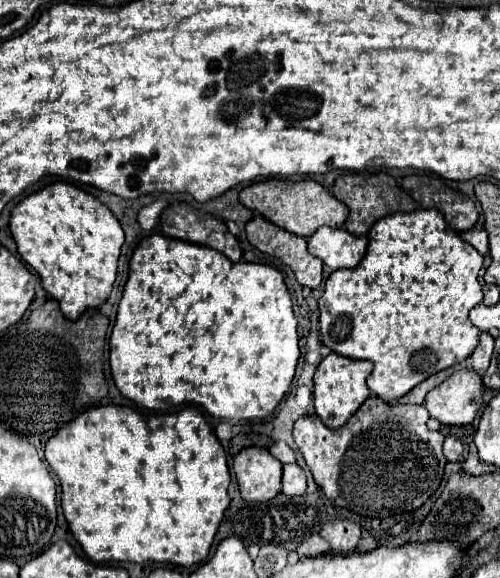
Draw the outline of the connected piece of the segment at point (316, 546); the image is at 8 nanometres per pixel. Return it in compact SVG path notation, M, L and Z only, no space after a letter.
M319 534L309 536L309 538L303 540L303 544L297 548L297 554L299 554L299 556L321 556L321 554L327 554L327 552L329 552L329 544L327 544Z

